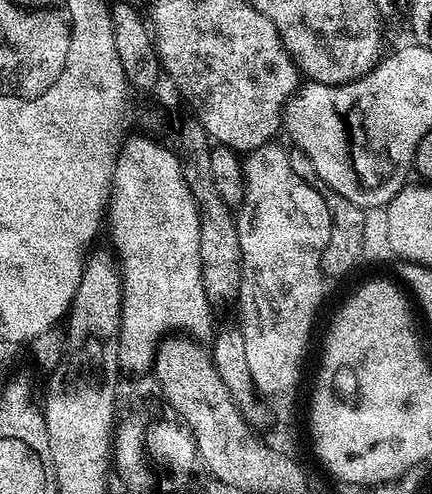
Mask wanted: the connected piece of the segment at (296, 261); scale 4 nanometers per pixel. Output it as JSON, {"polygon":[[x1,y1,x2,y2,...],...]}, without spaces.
{"polygon":[[279,143,263,145,246,154,243,177,247,187,242,205,237,209,237,231,241,239,243,274,237,304,237,322,245,337,246,360,252,386,258,389,283,389,291,381,301,381,303,356,311,341,315,312,323,301,325,278,321,268,323,252,331,234,331,216,325,199,289,163,289,152]]}

